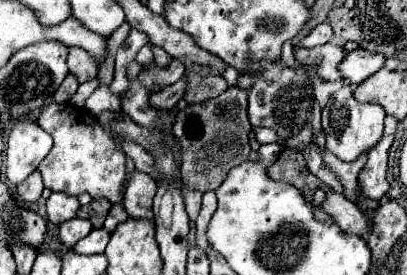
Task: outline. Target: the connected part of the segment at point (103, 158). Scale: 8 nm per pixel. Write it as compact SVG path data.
M51 103L41 111L37 123L53 137L53 149L39 165L47 189L65 191L69 195L89 193L93 199L105 197L113 205L123 201L125 155L113 135L99 125L91 111L75 109L69 103Z

